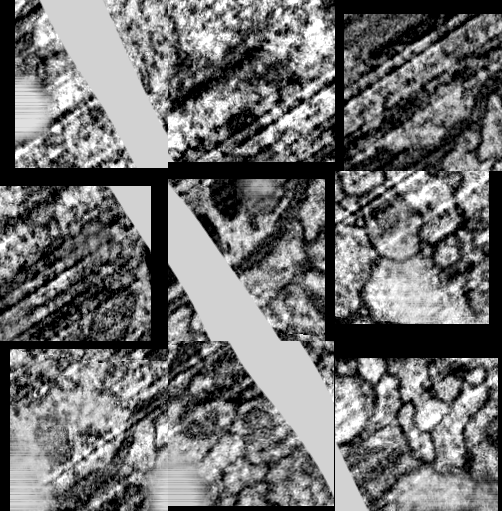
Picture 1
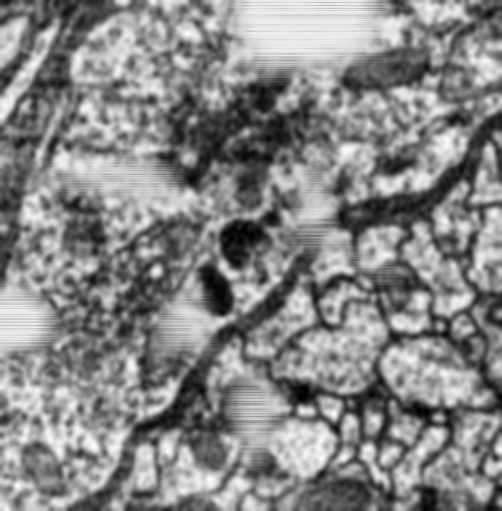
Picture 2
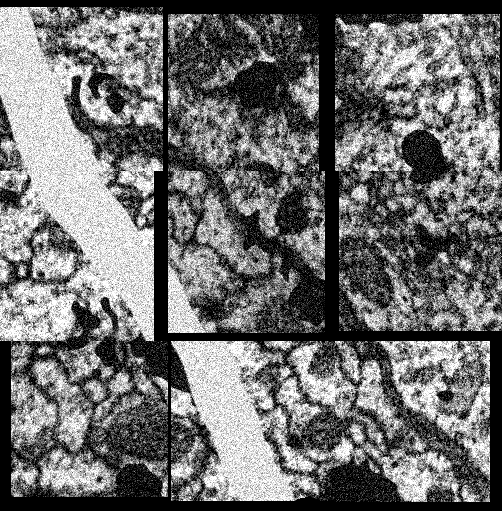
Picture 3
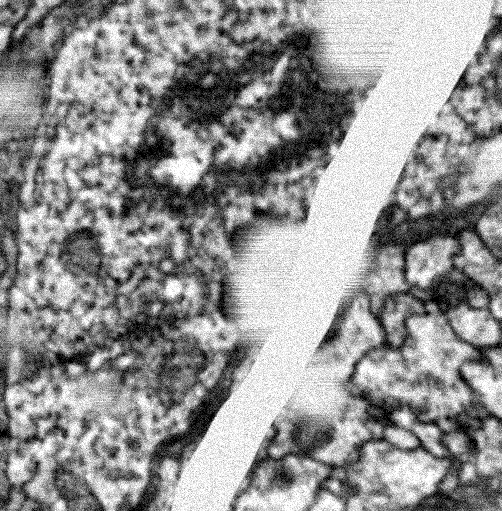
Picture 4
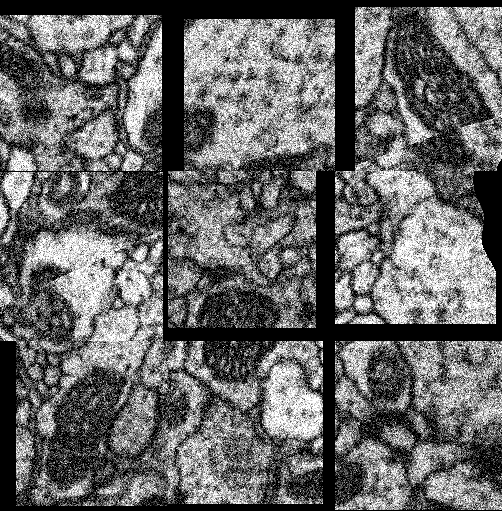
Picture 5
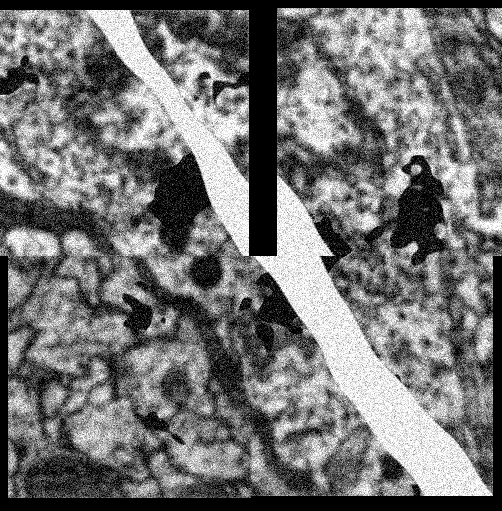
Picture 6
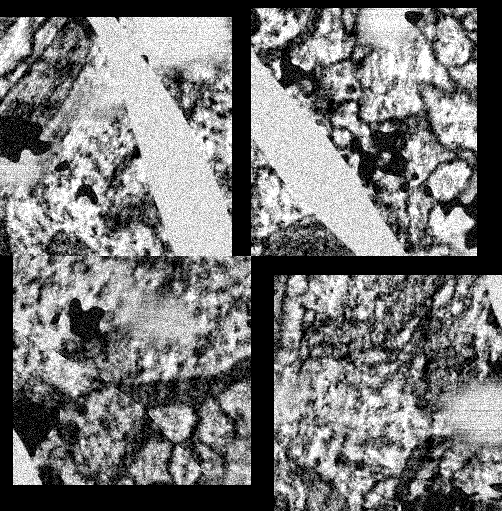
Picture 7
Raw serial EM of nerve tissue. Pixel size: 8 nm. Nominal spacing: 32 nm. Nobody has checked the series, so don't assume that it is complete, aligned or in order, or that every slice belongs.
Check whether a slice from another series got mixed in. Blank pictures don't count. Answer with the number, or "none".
5

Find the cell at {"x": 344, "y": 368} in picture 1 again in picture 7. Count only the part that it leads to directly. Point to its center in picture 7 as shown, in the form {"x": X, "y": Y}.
{"x": 341, "y": 138}

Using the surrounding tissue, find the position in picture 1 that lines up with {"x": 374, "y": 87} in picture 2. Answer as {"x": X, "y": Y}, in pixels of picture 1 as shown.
{"x": 378, "y": 45}

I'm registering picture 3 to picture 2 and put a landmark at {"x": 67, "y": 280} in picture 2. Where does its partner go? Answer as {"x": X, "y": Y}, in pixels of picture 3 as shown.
{"x": 454, "y": 197}

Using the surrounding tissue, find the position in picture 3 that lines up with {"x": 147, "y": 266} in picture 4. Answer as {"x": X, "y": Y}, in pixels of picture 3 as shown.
{"x": 382, "y": 172}

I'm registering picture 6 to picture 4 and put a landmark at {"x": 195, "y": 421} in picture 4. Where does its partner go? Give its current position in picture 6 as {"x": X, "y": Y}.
{"x": 243, "y": 391}

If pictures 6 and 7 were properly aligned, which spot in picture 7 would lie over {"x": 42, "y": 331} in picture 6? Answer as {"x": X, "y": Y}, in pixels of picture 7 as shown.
{"x": 408, "y": 83}

